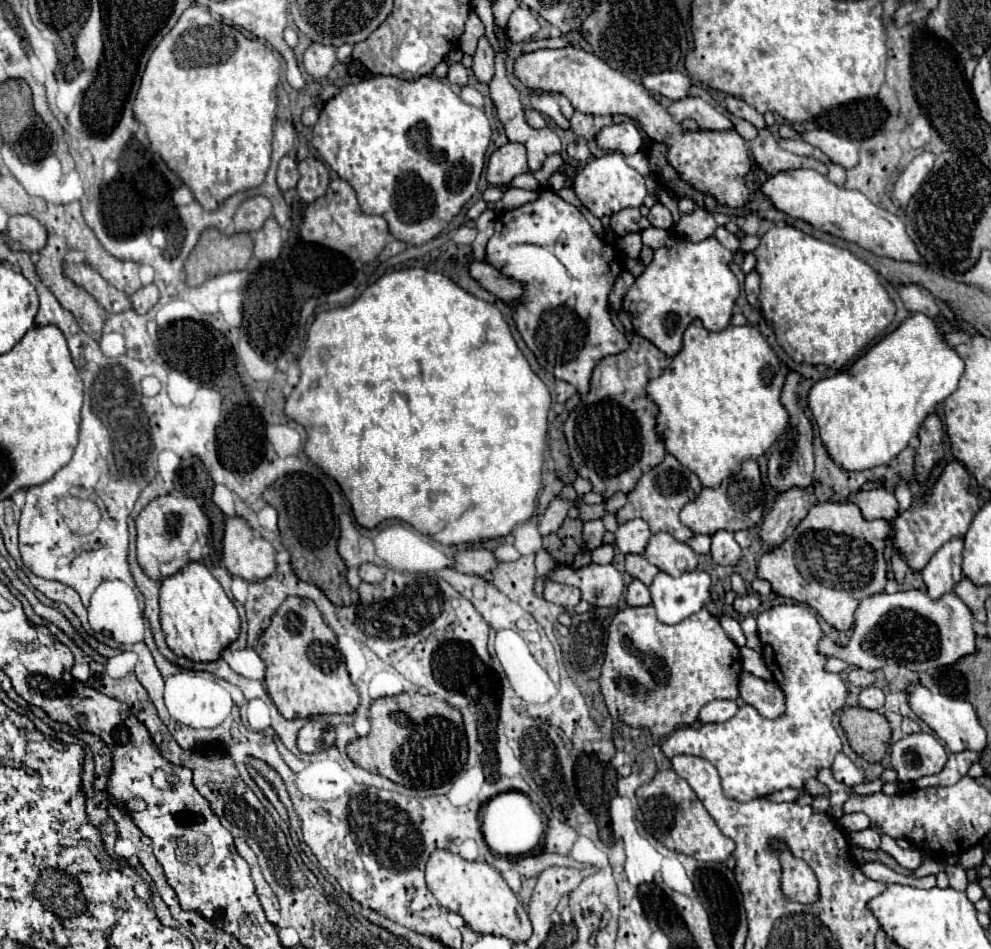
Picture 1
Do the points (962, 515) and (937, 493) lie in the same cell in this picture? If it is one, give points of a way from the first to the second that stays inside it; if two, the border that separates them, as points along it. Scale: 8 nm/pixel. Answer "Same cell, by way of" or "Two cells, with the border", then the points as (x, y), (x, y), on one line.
Same cell, by way of (944, 515)

